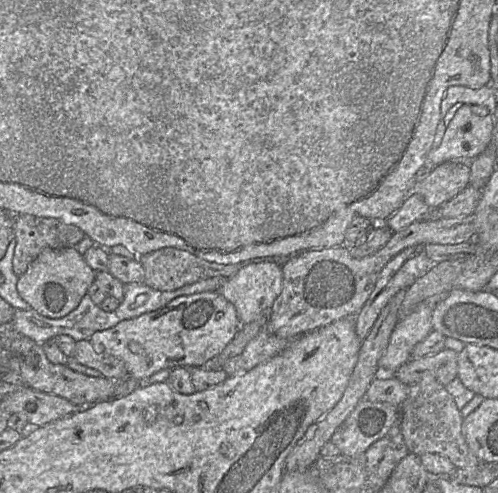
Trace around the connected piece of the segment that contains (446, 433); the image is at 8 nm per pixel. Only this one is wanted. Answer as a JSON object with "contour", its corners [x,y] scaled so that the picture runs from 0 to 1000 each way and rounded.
{"contour":[[[853,759],[841,777],[821,785],[821,799],[801,826],[801,862],[821,919],[839,925],[882,921],[926,951],[950,949],[968,939],[934,895],[928,878],[932,850],[896,783],[884,779],[867,759]]]}

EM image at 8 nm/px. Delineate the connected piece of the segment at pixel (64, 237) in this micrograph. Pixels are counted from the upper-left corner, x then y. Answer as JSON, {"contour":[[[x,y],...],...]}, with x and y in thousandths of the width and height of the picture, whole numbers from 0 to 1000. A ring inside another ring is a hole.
{"contour":[[[58,434],[30,438],[28,477],[32,499],[24,538],[34,560],[48,556],[56,538],[90,503],[151,501],[173,479],[151,456]]]}

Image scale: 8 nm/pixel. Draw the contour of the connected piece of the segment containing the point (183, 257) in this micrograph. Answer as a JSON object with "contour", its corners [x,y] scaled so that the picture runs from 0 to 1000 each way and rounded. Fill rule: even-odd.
{"contour":[[[335,501],[315,509],[277,519],[289,544],[289,570],[297,582],[317,590],[349,590],[402,568],[430,562],[462,564],[492,535],[448,538],[416,531],[380,511],[355,503]]]}

